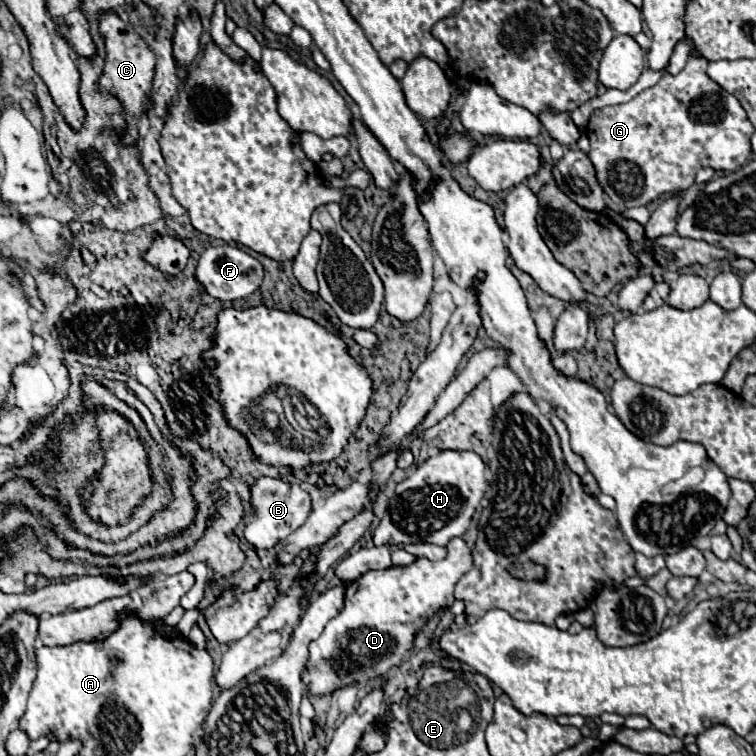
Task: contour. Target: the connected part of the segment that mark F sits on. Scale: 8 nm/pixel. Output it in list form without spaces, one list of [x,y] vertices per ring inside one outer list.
[[[224,244],[224,246],[210,246],[202,252],[196,268],[196,278],[202,282],[204,290],[220,300],[236,300],[236,298],[248,298],[254,290],[260,288],[264,278],[262,264],[246,254],[244,250]]]

